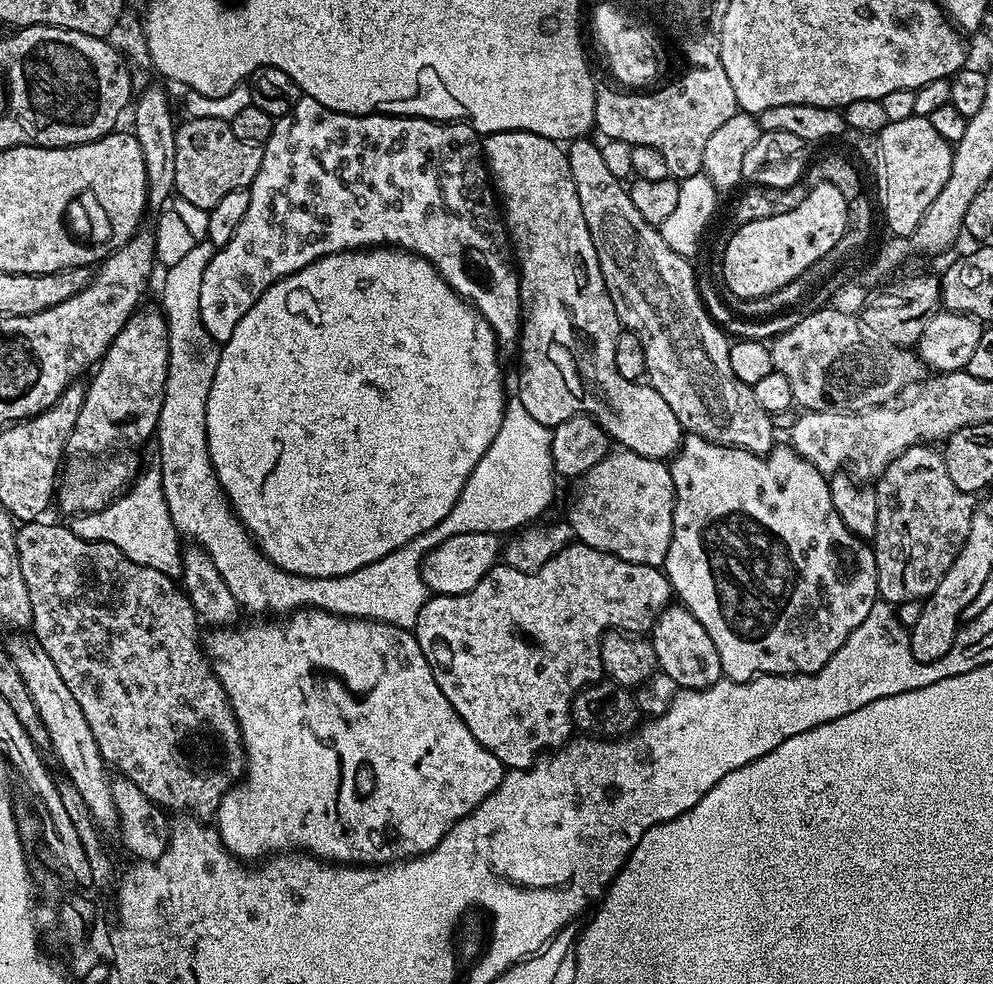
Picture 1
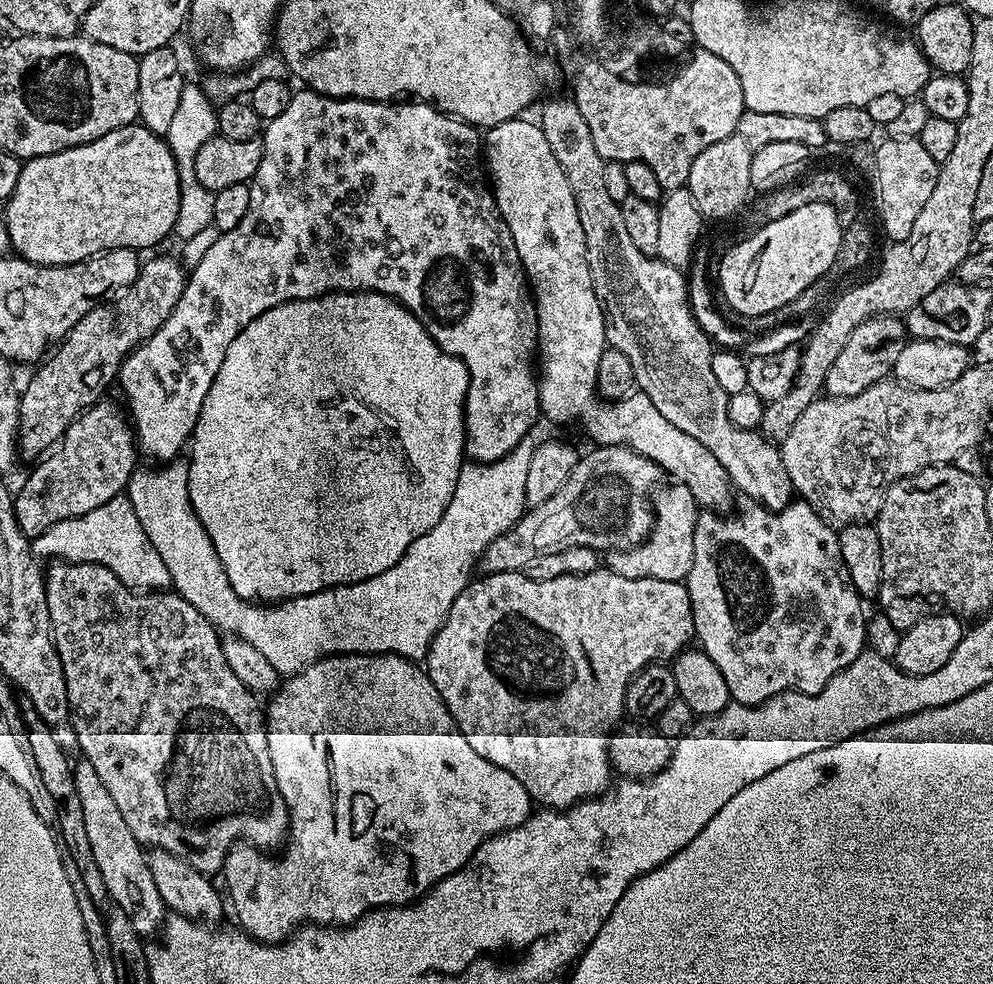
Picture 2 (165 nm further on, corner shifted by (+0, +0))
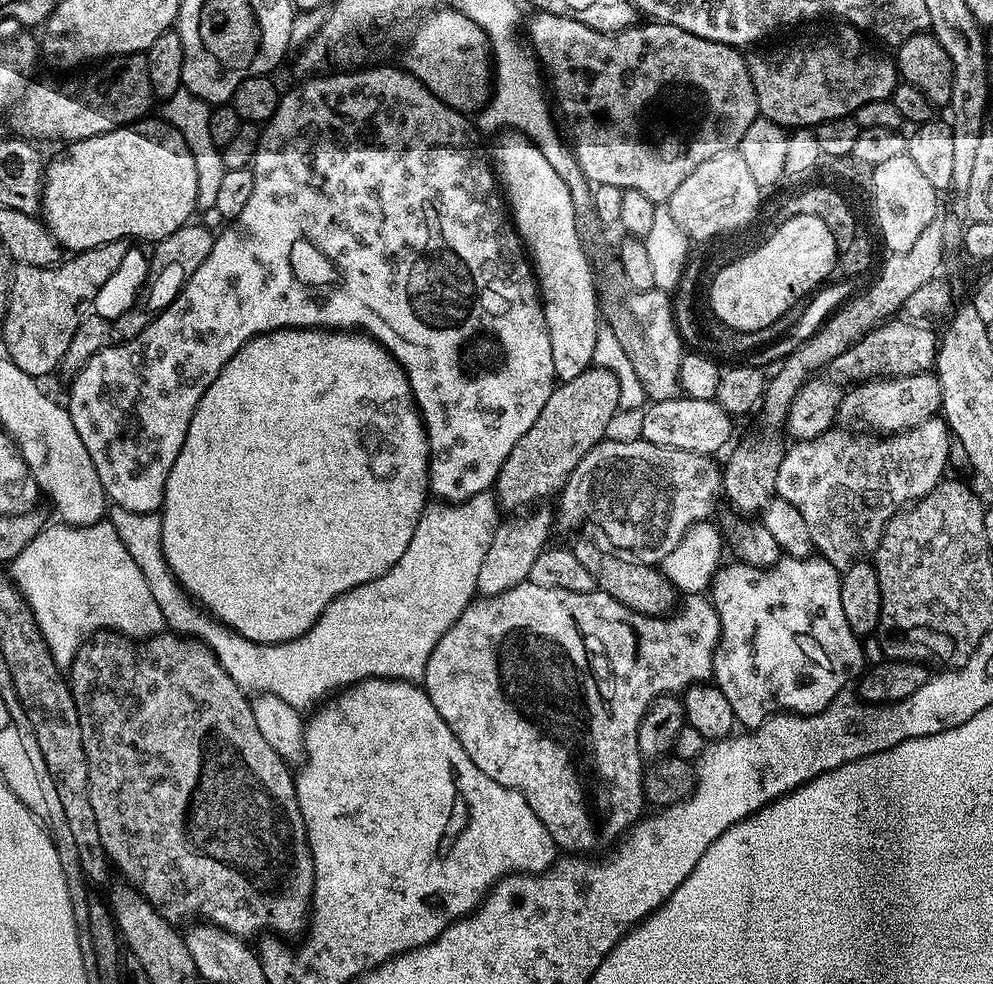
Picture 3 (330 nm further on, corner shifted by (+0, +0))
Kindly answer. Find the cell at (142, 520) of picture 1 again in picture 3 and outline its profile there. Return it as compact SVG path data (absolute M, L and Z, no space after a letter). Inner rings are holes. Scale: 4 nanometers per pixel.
M63 522L57 525L57 528L45 527L25 546L22 554L10 562L12 582L24 595L38 622L38 630L57 664L71 665L84 641L96 632L118 632L134 640L147 640L149 636L159 636L165 631L162 609L158 607L158 601L154 599L138 562L130 558L130 550L122 546L118 530L114 530L111 522L91 524L85 528Z

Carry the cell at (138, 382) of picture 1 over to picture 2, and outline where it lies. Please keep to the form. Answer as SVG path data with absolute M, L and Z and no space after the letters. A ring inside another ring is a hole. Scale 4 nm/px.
M108 398L93 404L82 412L77 420L70 422L70 426L64 431L64 439L60 441L56 451L45 455L33 467L37 468L25 478L20 493L17 491L14 496L16 521L24 535L29 538L41 536L46 530L50 530L50 526L66 518L74 518L82 514L90 514L90 510L98 510L98 506L110 502L110 498L121 495L127 489L128 479L138 468L136 464L138 445L129 417L121 405L119 408L118 405L111 404Z

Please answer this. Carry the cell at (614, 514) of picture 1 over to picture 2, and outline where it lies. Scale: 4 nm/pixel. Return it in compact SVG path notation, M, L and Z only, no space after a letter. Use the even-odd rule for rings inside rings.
M672 482L669 488L657 487L652 497L652 529L638 546L621 552L609 552L606 567L622 578L662 578L666 582L688 579L690 562L694 562L694 526L698 505L686 486Z

